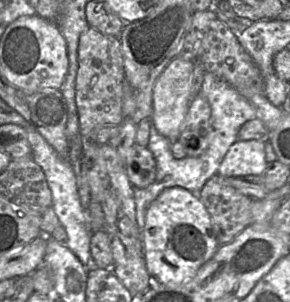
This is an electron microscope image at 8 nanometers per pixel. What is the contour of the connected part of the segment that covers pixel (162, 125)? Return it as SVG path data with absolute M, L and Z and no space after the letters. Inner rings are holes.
M175 57L154 84L151 121L159 133L171 142L178 139L192 101L193 67L193 60Z

